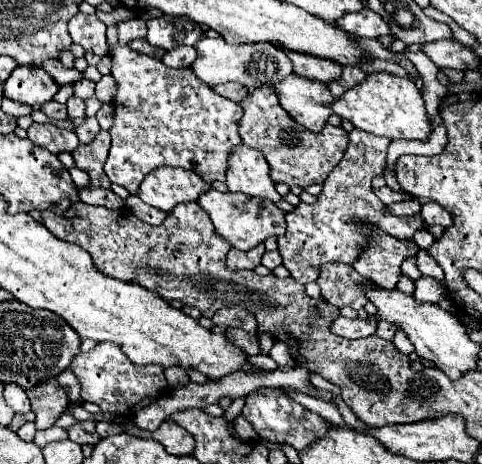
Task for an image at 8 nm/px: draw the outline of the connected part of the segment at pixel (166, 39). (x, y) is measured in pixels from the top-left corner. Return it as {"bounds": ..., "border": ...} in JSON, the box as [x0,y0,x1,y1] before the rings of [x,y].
{"bounds":[148,17,202,49],"border":[[[156,17],[148,21],[148,43],[162,47],[162,49],[174,49],[178,45],[196,45],[196,41],[202,37],[202,29],[198,23],[184,19],[182,25],[178,25],[178,17]]]}

